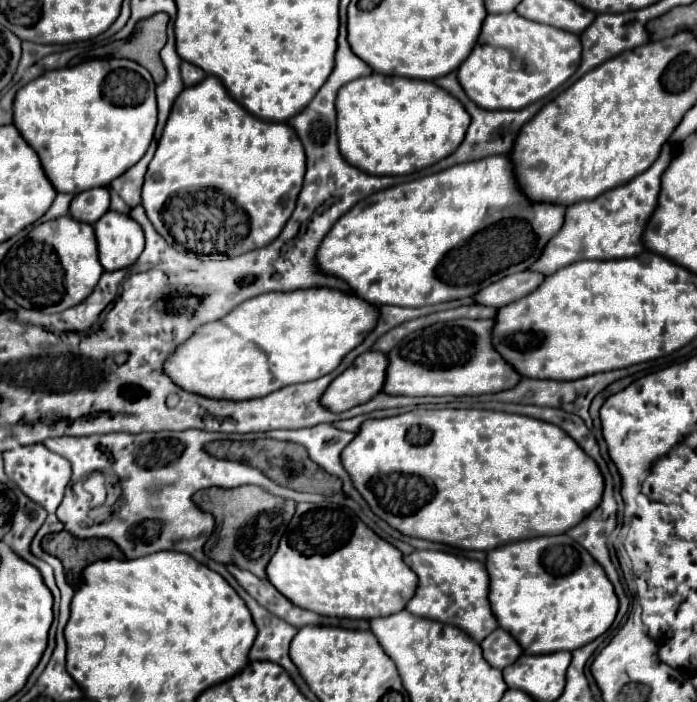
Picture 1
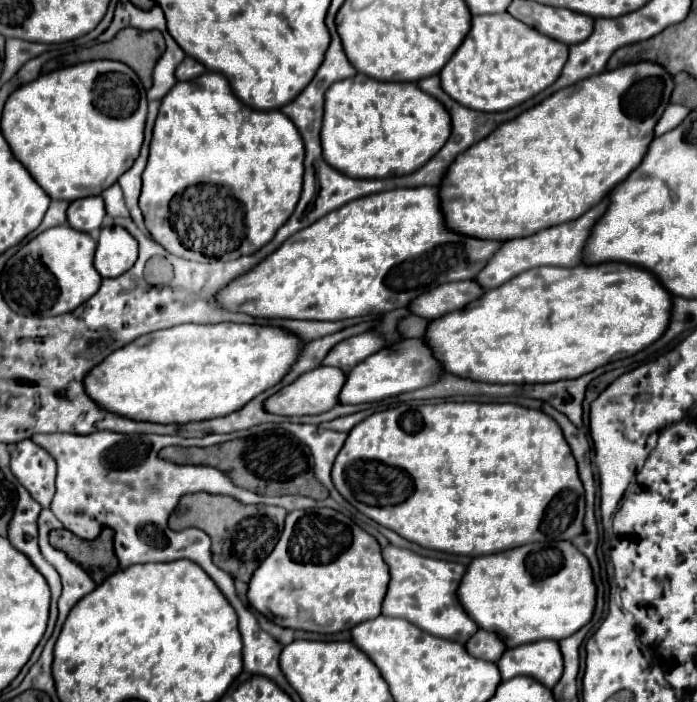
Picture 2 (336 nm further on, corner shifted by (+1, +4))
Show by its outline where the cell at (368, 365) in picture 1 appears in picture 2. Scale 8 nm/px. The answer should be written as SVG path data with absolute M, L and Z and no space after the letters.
M318 367L310 373L304 373L302 377L298 377L294 383L282 387L278 393L274 393L264 409L270 411L270 413L276 413L276 415L286 415L286 417L292 417L292 415L318 415L318 413L324 413L324 411L330 411L332 407L338 405L338 391L342 389L342 381L344 381L346 373L342 373L342 369L338 367Z

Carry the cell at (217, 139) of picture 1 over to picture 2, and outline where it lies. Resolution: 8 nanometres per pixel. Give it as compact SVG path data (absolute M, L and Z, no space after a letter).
M204 73L196 79L176 83L174 89L162 99L160 113L156 117L154 135L150 141L150 155L148 165L142 173L142 195L140 195L140 209L144 215L146 229L150 235L172 255L178 255L182 259L206 263L206 261L232 261L244 255L252 255L260 247L264 247L276 231L288 221L288 217L294 213L294 207L302 193L302 175L304 175L304 143L296 129L296 125L280 111L256 111L244 105L230 89L230 83L222 73Z

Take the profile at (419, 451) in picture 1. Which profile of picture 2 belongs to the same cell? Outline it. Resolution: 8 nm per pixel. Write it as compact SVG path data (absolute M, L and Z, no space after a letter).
M446 401L372 413L348 433L332 467L334 487L366 517L436 551L478 557L534 541L572 539L584 529L584 489L570 445L550 415L512 405Z

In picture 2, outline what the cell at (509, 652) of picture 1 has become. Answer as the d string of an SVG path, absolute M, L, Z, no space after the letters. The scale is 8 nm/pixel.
M480 629L478 633L474 633L474 637L470 637L470 641L466 643L466 649L470 655L474 655L478 659L496 663L498 657L502 657L502 653L506 651L506 645L494 633Z

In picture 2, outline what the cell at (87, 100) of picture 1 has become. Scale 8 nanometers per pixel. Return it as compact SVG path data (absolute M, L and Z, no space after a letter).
M88 61L18 87L4 105L2 135L50 199L74 201L100 195L130 169L144 141L146 113L146 89L128 65Z

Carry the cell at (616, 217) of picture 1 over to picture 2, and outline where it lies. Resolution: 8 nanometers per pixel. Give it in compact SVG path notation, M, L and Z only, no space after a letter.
M604 197L598 205L594 205L590 211L586 211L582 217L578 217L574 221L566 221L562 225L542 229L542 231L538 231L538 233L530 235L530 237L520 237L520 239L506 241L502 245L502 249L494 255L494 259L478 273L476 281L488 291L488 289L494 289L498 285L504 285L506 281L510 281L518 273L524 273L524 271L528 271L532 267L542 267L542 265L574 267L574 265L582 265L584 245L586 245L586 241L590 237L592 225L596 225L596 221L606 213L608 205L610 205L610 199Z

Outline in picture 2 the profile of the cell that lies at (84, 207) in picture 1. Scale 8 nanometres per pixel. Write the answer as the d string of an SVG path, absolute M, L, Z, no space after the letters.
M84 197L72 201L68 207L68 223L78 231L96 231L104 221L106 209L102 197Z

